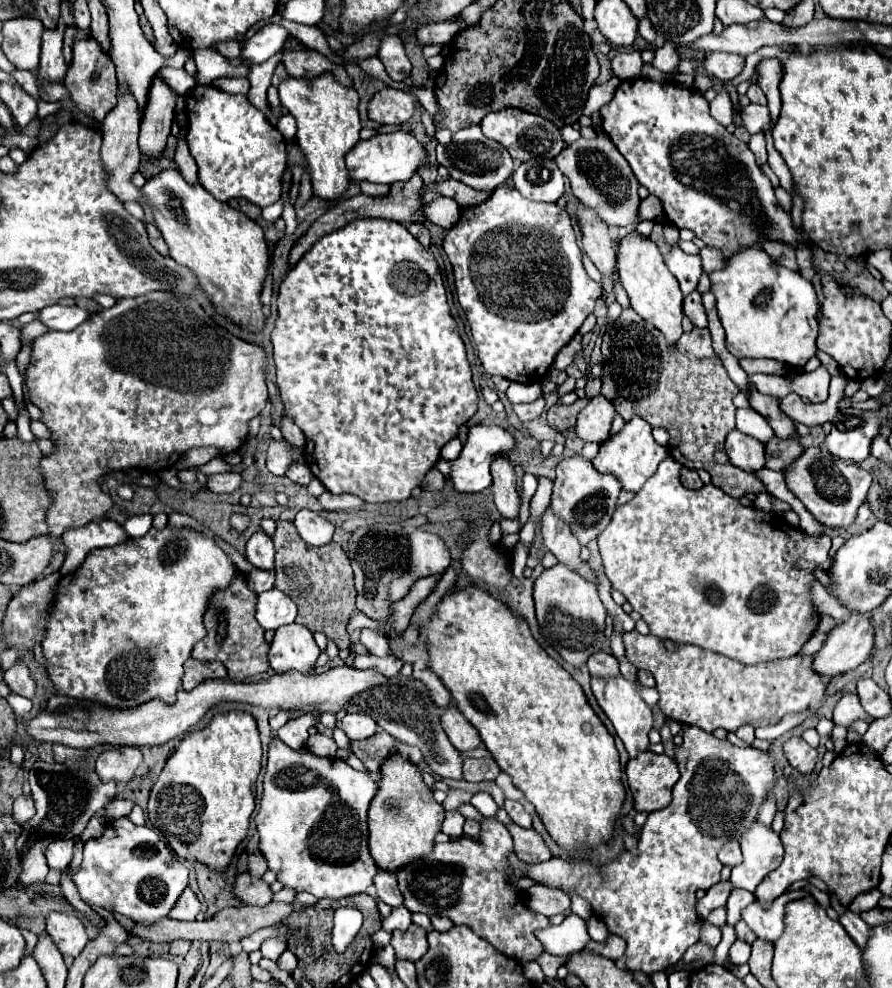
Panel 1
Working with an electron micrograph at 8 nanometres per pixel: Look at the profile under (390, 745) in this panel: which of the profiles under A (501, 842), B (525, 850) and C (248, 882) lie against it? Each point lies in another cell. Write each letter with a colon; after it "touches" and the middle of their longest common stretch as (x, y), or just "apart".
A: apart
B: apart
C: apart

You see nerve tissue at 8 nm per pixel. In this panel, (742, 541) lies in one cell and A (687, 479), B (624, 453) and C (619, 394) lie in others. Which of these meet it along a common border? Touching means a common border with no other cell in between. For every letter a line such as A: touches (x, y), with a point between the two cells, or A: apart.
A: touches (684, 485)
B: touches (653, 474)
C: touches (723, 490)

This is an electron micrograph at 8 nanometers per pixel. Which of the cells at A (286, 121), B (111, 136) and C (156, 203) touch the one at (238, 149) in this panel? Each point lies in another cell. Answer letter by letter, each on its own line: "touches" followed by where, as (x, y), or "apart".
A: touches (281, 133)
B: apart
C: touches (211, 193)

